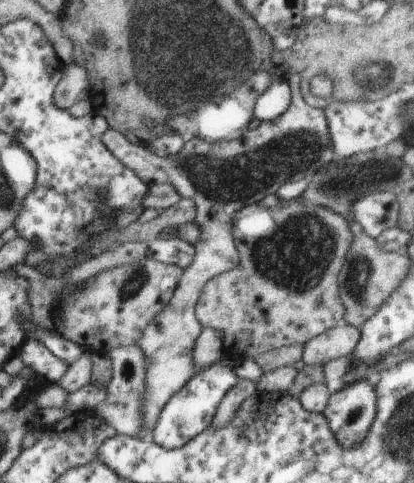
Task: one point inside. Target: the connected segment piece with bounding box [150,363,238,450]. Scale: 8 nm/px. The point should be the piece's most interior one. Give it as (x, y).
(188, 412)

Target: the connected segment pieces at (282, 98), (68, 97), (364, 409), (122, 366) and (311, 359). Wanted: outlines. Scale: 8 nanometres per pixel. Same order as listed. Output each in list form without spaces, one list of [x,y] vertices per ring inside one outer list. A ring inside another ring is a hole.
[[[281,76],[271,77],[273,78],[271,87],[258,96],[253,110],[254,118],[260,122],[271,121],[282,116],[291,103],[289,83],[283,81]]]
[[[70,63],[64,66],[60,82],[53,94],[54,104],[58,108],[69,109],[83,97],[91,94],[87,74],[88,71],[82,65]]]
[[[366,379],[344,384],[340,389],[331,390],[331,395],[323,412],[335,441],[346,449],[358,447],[366,438],[372,426],[377,411],[377,392],[375,387],[369,386]]]
[[[138,344],[133,346],[109,348],[106,352],[113,362],[113,378],[107,385],[108,394],[102,406],[95,411],[107,423],[110,423],[118,433],[136,437],[143,430],[143,410],[141,401],[145,393],[146,360]]]
[[[338,324],[305,343],[301,361],[308,366],[324,366],[334,359],[346,357],[360,340],[358,327]]]

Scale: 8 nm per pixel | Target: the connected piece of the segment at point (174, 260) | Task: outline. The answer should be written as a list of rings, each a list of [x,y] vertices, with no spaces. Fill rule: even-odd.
[[[159,239],[148,244],[148,258],[185,269],[195,255],[195,248],[184,239]]]

